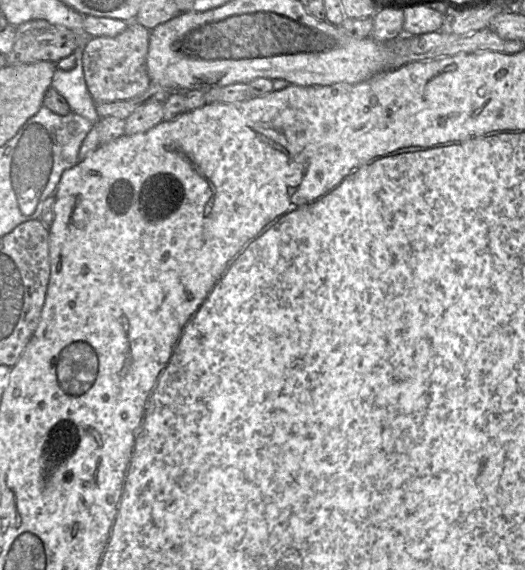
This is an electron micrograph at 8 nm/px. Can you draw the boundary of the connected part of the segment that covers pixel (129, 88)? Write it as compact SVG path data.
M134 20L116 36L89 38L82 62L86 85L95 103L126 100L147 90L151 82L147 71L149 35L150 30Z

